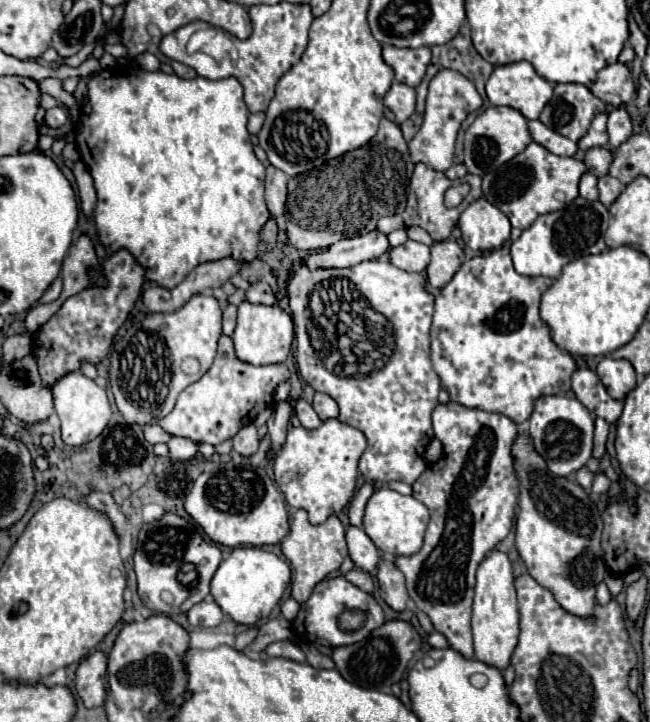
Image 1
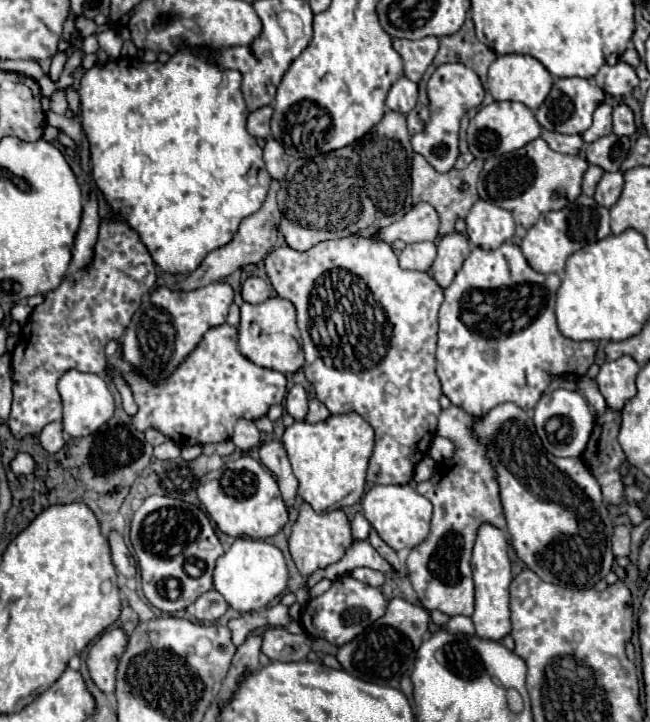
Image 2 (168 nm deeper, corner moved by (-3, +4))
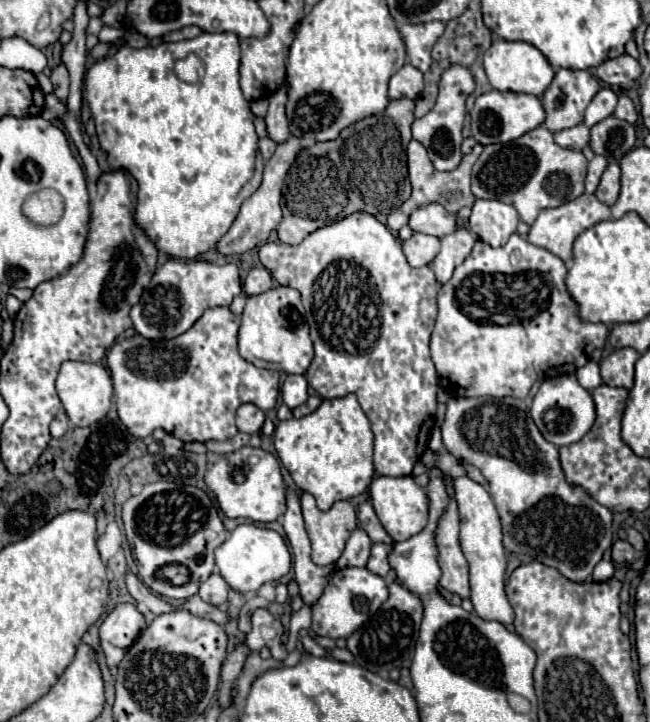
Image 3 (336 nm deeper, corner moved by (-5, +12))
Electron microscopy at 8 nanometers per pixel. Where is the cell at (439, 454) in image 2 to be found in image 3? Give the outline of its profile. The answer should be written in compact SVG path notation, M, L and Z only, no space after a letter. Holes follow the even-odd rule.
M451 398L441 426L443 446L453 456L477 466L489 482L489 492L503 524L503 544L515 554L529 556L545 566L557 568L573 582L591 578L593 568L613 546L613 514L587 490L567 482L559 460L559 448L549 444L529 416L529 406L517 398Z

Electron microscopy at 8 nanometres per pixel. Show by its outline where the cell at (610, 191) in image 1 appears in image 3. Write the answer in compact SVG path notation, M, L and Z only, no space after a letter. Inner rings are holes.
M611 162L611 164L607 166L607 170L603 172L601 182L599 182L597 190L595 190L595 196L597 196L603 204L607 204L607 206L615 204L615 200L617 200L617 196L619 196L619 188L621 188L619 178L621 178L621 168L619 168L617 162Z

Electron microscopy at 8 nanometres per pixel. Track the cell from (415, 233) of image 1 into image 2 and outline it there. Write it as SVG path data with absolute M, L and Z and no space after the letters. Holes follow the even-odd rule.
M419 202L407 212L399 222L393 222L387 228L381 228L373 238L383 238L389 244L397 238L403 242L421 242L421 240L435 240L439 236L439 214L437 210L427 204Z

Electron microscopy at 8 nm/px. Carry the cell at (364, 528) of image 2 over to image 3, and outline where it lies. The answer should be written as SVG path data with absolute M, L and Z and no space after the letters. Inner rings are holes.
M361 528L353 530L341 558L337 560L337 568L365 566L367 560L369 560L369 550L371 550L371 542L369 542L367 532L361 530Z

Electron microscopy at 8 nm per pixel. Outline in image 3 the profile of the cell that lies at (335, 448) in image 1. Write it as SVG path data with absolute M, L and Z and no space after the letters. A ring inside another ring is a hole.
M353 394L323 400L309 416L279 422L275 428L275 450L295 484L315 496L319 510L329 510L337 500L363 494L373 480L373 432Z

